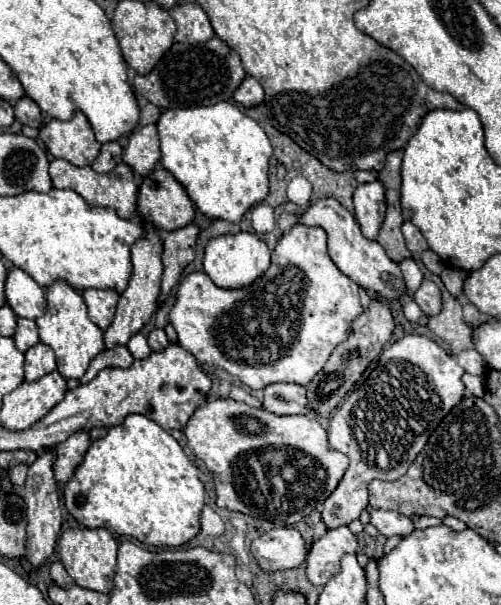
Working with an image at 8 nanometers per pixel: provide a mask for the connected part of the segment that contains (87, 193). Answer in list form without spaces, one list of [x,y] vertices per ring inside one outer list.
[[[52,160],[50,162],[50,178],[52,178],[52,186],[54,188],[70,188],[74,192],[78,192],[90,206],[106,206],[116,210],[116,214],[120,218],[134,218],[136,214],[136,192],[138,192],[138,184],[136,184],[136,176],[134,172],[126,166],[126,164],[118,164],[112,172],[108,174],[98,174],[94,172],[90,166],[78,168],[66,160]]]

